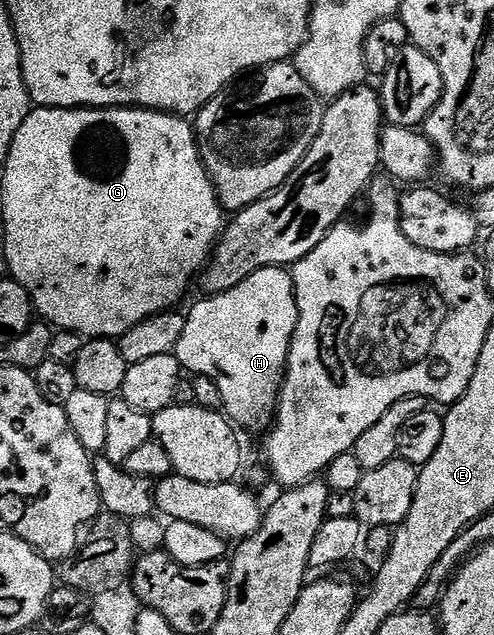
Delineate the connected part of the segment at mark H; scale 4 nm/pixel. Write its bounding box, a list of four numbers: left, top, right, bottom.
[174,266,298,434]

